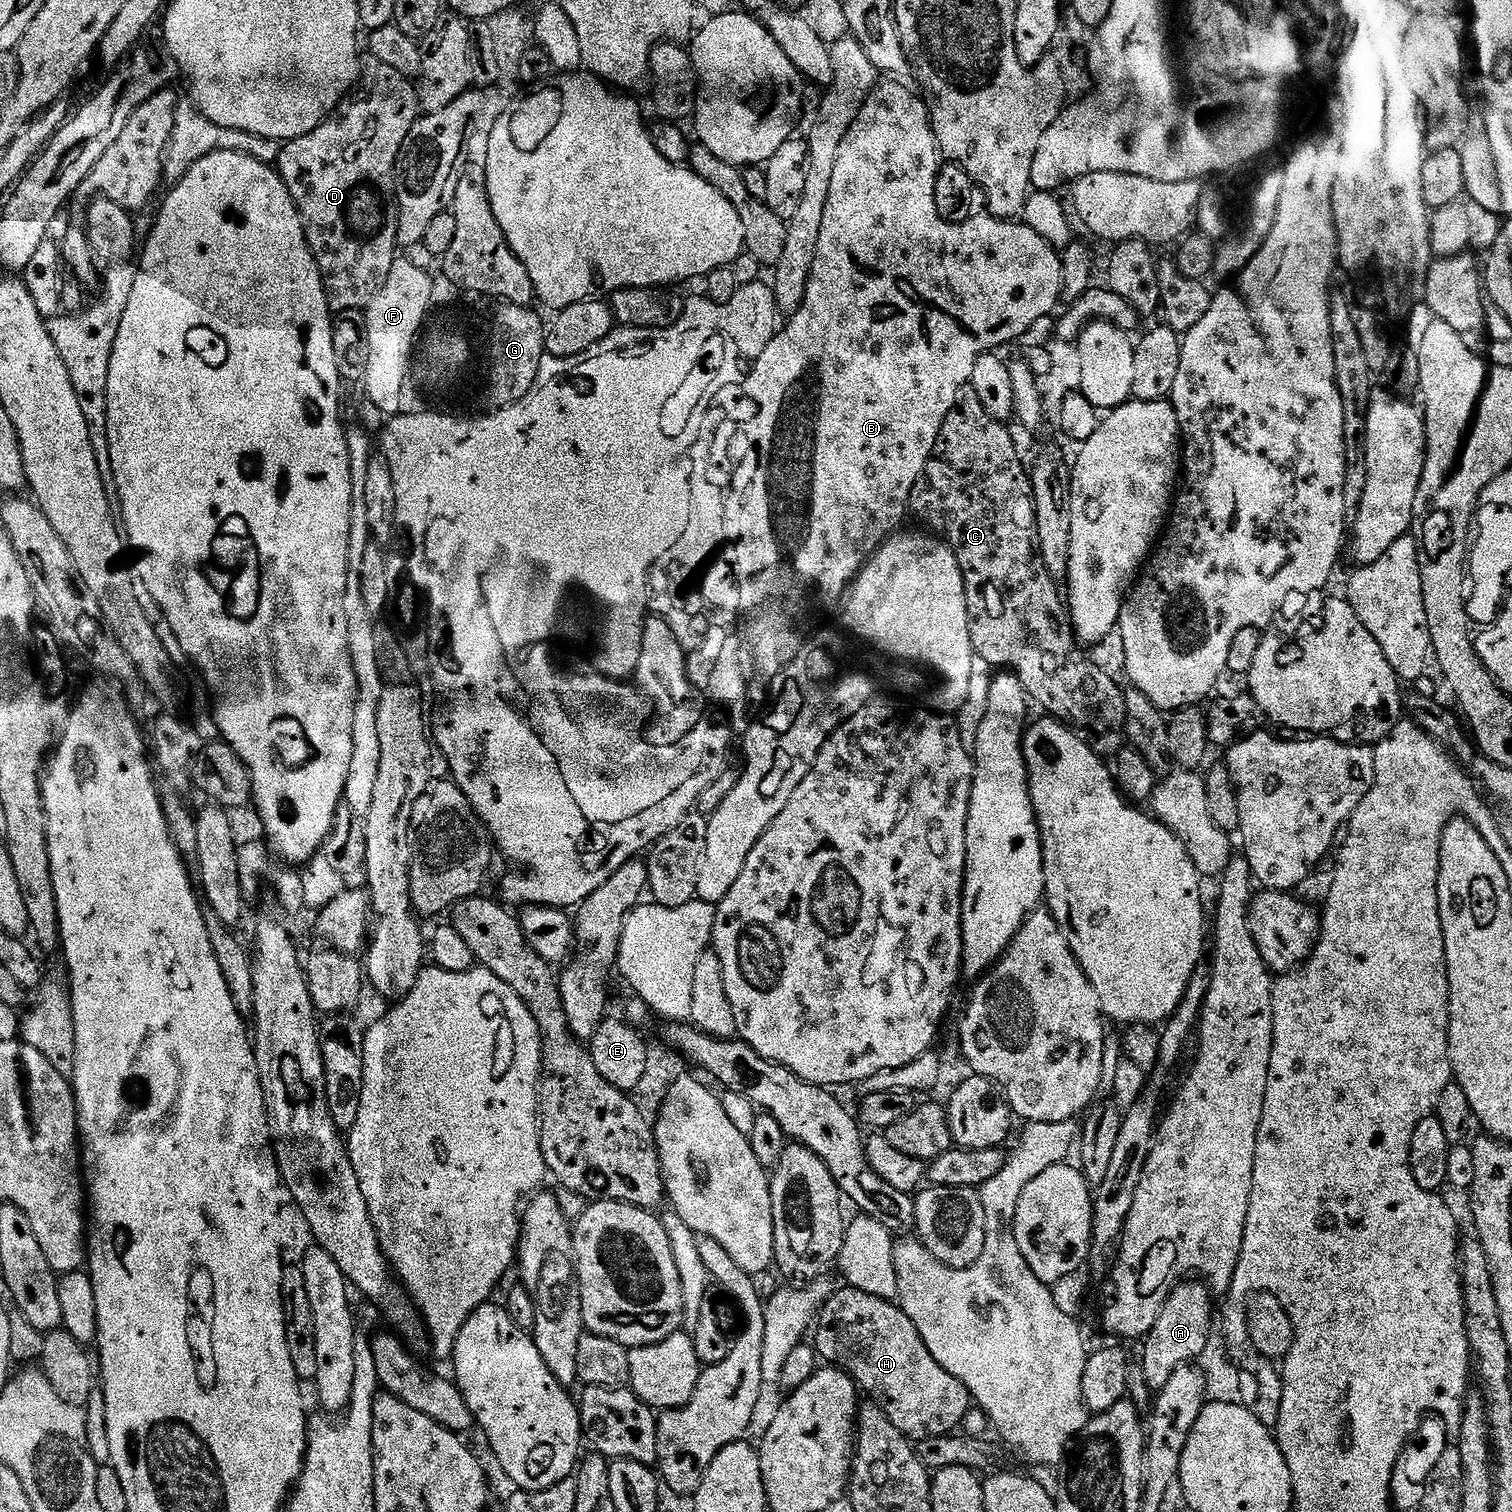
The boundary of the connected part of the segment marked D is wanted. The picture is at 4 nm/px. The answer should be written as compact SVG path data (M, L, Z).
M371 67L361 74L360 81L357 84L355 81L351 91L318 127L281 147L278 161L280 177L304 223L304 237L318 262L324 293L333 313L363 309L380 289L392 261L398 256L396 226L390 222L389 213L388 216L384 213L384 192L380 183L393 175L402 142L418 118L416 90L392 68Z

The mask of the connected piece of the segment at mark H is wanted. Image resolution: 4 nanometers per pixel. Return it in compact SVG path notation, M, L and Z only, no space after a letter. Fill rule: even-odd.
M841 1287L819 1310L814 1324L814 1347L817 1357L829 1365L848 1373L856 1381L859 1391L865 1397L879 1404L880 1409L902 1430L902 1434L913 1442L926 1438L938 1438L955 1433L963 1425L968 1412L973 1411L972 1395L954 1378L954 1374L946 1374L938 1362L934 1362L934 1354L926 1350L926 1342L922 1342L922 1334L910 1322L910 1318L900 1309L899 1303L883 1300L874 1294L862 1294L857 1288Z

